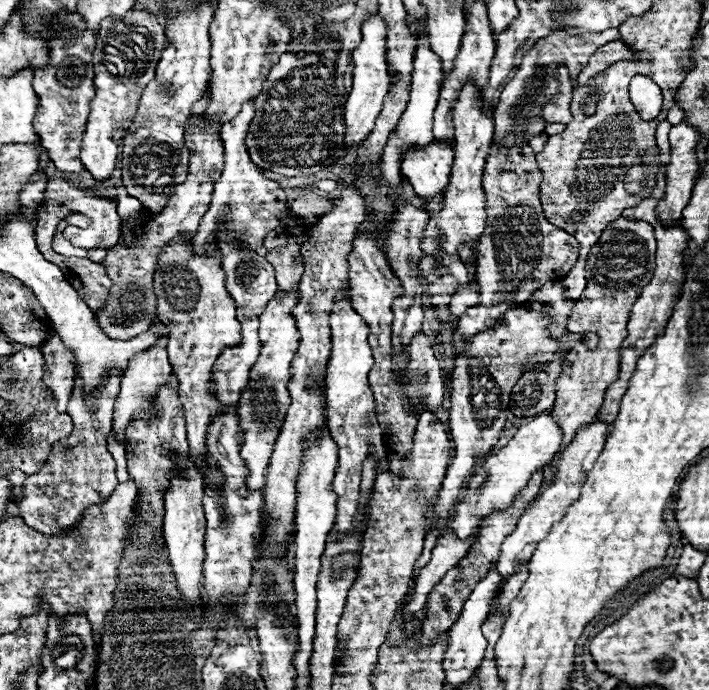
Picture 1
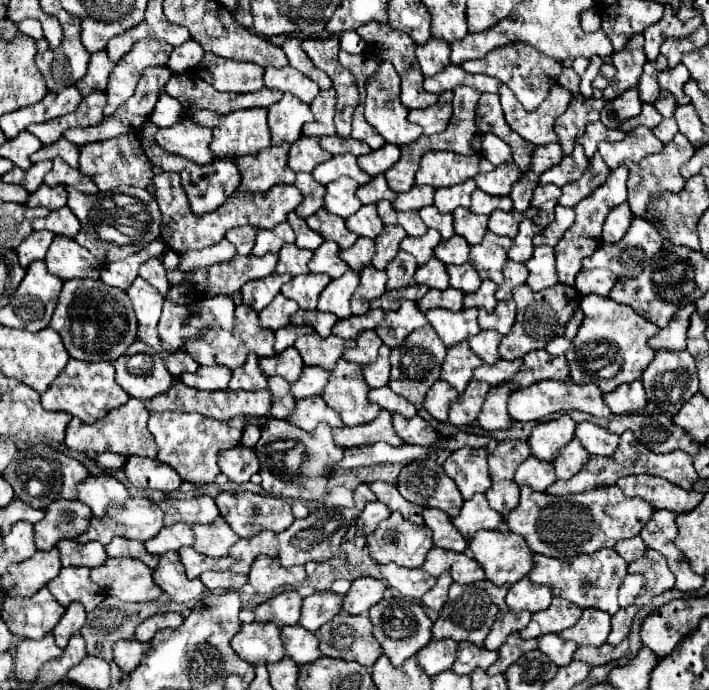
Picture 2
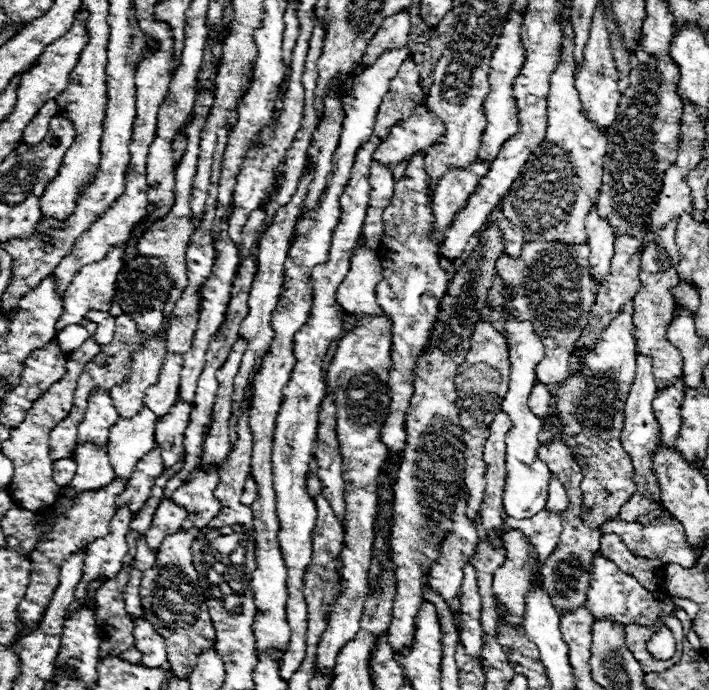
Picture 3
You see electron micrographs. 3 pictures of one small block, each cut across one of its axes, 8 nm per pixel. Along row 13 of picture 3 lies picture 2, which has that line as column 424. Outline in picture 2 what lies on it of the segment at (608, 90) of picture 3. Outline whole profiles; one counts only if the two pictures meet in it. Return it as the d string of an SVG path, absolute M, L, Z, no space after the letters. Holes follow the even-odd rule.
M442 574L442 576L438 578L436 586L430 588L430 590L422 596L422 604L438 612L438 610L444 606L446 598L448 598L448 588L450 588L450 584L452 584L452 576Z

